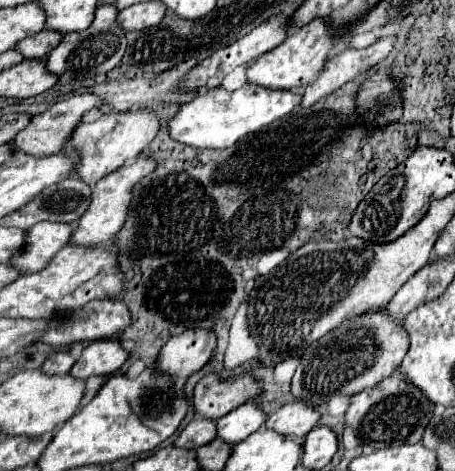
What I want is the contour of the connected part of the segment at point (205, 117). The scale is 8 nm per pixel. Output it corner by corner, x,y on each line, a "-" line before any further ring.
246,83
236,91
214,87
200,97
194,97
190,103
182,105
182,111
178,111
168,123
170,135
180,143
198,149
226,149
240,141
246,133
256,133
262,127
292,113
300,107
300,103
302,95
292,89
264,89
252,83

